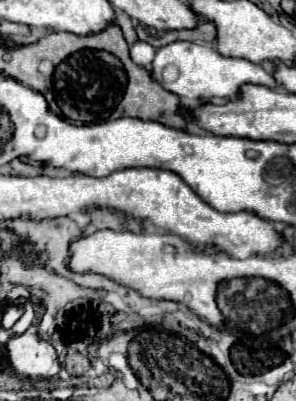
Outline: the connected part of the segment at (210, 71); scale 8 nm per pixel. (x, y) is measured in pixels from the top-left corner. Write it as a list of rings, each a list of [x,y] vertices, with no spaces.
[[[177,41],[161,47],[155,55],[151,73],[153,73],[153,79],[159,81],[167,91],[183,99],[213,99],[213,97],[237,99],[241,87],[247,83],[279,89],[279,83],[275,81],[275,77],[269,71],[265,71],[261,65],[255,65],[247,59],[223,57],[209,45],[185,43],[185,41]]]

